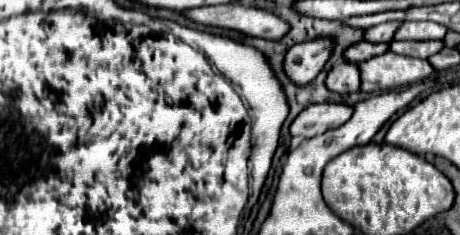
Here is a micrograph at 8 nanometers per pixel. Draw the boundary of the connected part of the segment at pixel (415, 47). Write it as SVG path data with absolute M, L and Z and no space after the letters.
M393 40L389 44L389 50L395 54L403 56L413 56L413 58L431 58L433 54L443 50L443 40L427 40L427 42L397 42Z

